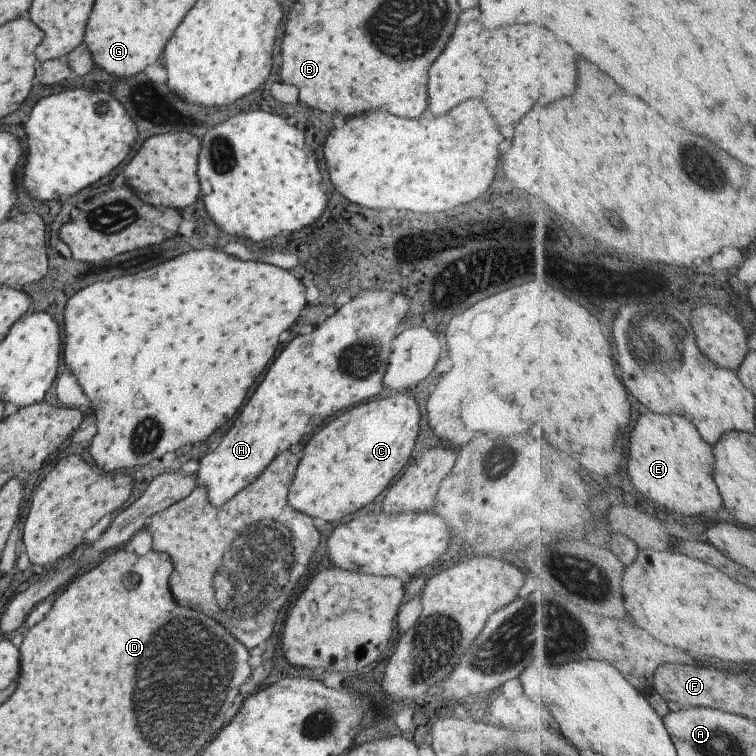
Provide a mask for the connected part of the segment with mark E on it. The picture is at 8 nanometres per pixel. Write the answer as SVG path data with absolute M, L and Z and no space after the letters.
M655 412L643 414L631 434L629 472L635 486L647 498L683 516L698 516L723 506L720 490L713 480L713 448L685 416L663 416Z

